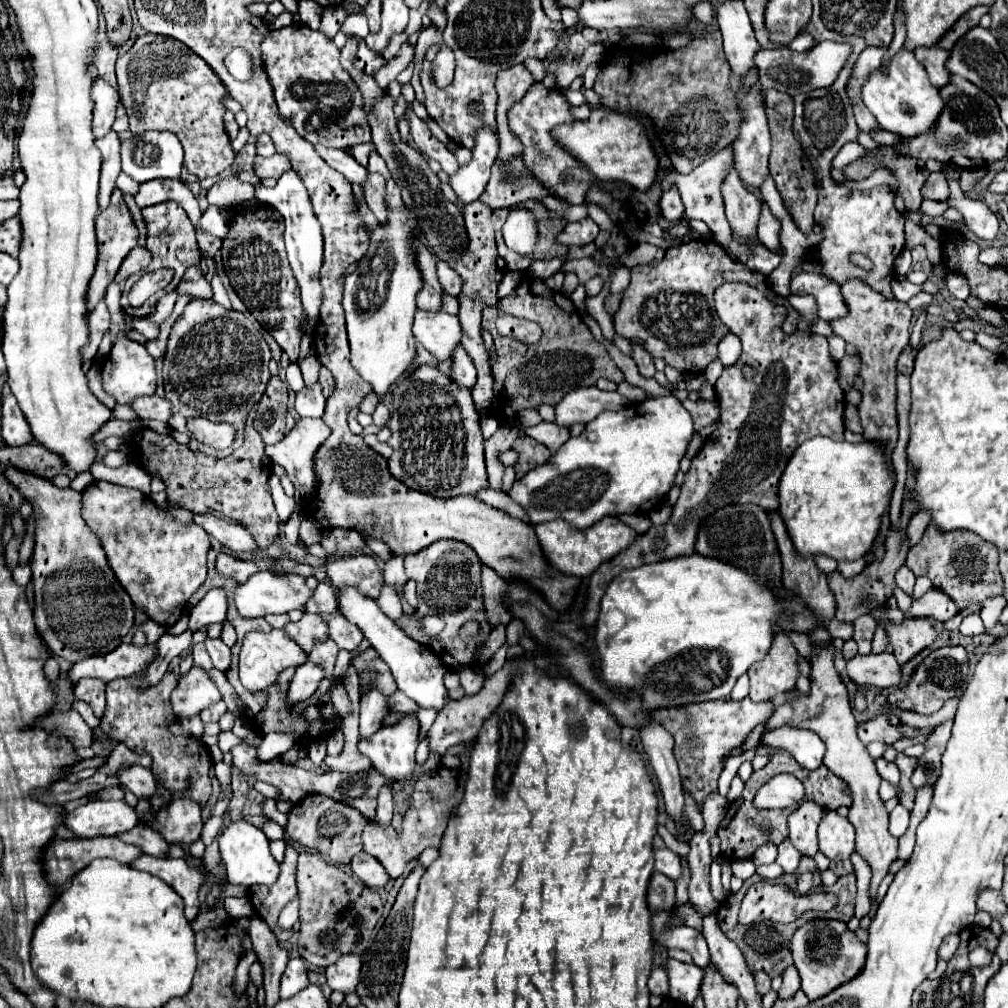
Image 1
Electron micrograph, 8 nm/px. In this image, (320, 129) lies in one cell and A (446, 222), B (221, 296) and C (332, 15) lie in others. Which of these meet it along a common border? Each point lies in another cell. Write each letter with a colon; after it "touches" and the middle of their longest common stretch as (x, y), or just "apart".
A: touches (369, 127)
B: apart
C: touches (325, 35)

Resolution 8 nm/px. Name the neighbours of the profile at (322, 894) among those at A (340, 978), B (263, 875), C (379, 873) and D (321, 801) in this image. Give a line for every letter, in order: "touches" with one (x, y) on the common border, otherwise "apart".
A: touches (341, 956)
B: apart
C: touches (361, 881)
D: touches (314, 851)

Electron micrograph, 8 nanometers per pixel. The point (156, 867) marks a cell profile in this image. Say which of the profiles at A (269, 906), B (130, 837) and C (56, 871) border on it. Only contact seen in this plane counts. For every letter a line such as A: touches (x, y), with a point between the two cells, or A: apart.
A: apart
B: touches (154, 856)
C: touches (135, 859)

